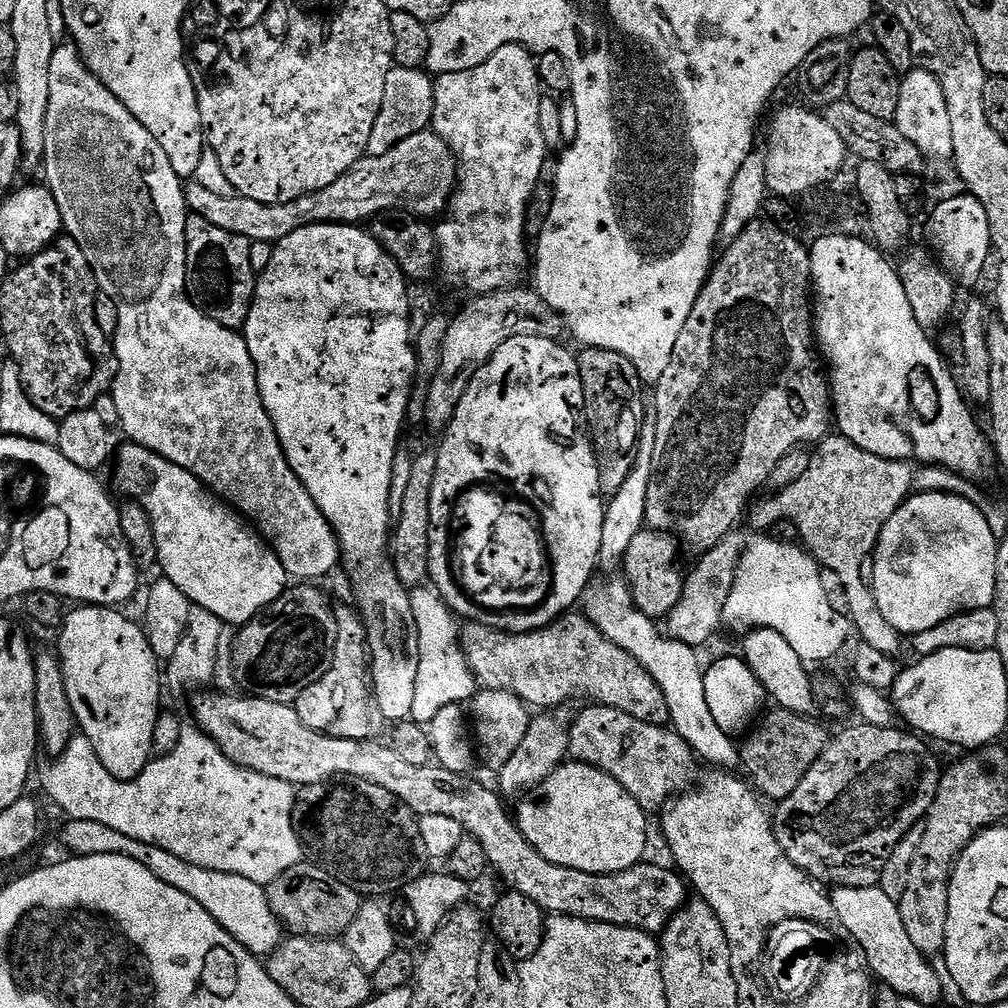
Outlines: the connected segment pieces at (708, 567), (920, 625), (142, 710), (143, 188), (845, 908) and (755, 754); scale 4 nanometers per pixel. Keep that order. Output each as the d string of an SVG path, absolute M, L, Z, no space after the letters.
M733 530L726 534L726 538L722 538L722 542L718 542L718 546L703 553L692 569L687 569L678 606L674 606L674 610L666 618L667 635L673 640L681 640L684 644L699 649L700 644L706 643L719 630L720 623L725 623L726 620L726 598L730 598L730 590L734 590L736 571L749 543L749 537L744 537L740 530Z
M916 492L909 495L903 506L882 526L882 534L876 543L876 550L872 553L874 558L874 578L870 585L874 598L878 598L878 610L882 610L882 618L894 626L894 630L901 637L911 638L922 634L922 630L930 630L938 626L938 622L946 622L946 618L957 616L960 612L973 612L983 608L992 608L996 602L996 563L998 562L998 550L1000 545L994 530L990 530L990 522L984 517L984 509L981 505L973 504L964 496L955 496L949 492Z
M76 606L76 608L67 613L64 617L63 624L58 629L58 637L60 636L60 652L58 651L58 659L60 661L60 669L64 675L64 689L70 698L70 706L72 713L76 716L76 722L79 731L86 737L90 738L90 742L94 746L94 754L98 754L98 758L102 762L102 766L106 770L110 770L110 774L114 774L116 780L133 780L138 778L138 774L142 774L142 770L153 759L152 743L154 742L155 723L162 711L160 705L160 680L162 684L162 664L156 659L154 650L150 650L150 642L146 638L143 627L139 623L136 624L128 616L116 612L112 606Z
M71 42L61 43L54 50L54 58L50 58L50 100L46 109L46 146L44 147L44 159L42 161L43 183L51 192L54 202L58 202L60 211L60 223L63 231L71 236L78 246L82 246L82 254L86 254L86 262L90 262L90 270L96 279L96 287L103 295L114 298L118 306L118 330L114 337L116 349L116 381L112 384L111 396L114 398L114 406L118 406L119 427L131 443L138 446L146 446L154 454L174 462L174 466L182 466L190 470L202 483L215 492L225 504L236 509L245 521L250 522L251 527L259 532L274 550L276 557L282 562L289 577L296 582L316 582L319 576L324 576L335 564L341 563L340 544L336 540L334 530L330 522L318 510L314 498L302 486L302 482L290 470L290 462L286 462L286 454L278 442L278 434L274 430L274 422L262 402L262 394L258 390L258 378L256 367L250 358L250 350L246 346L243 335L232 328L227 328L215 316L208 316L194 302L188 298L186 290L186 222L189 218L188 203L184 200L185 185L178 174L174 174L174 166L170 166L170 158L166 158L166 150L158 146L154 134L102 86L102 82L89 72L84 61L80 59L80 51Z
M879 886L874 888L837 888L831 889L834 910L838 910L840 928L848 931L856 939L859 949L869 969L881 985L893 988L902 998L917 1000L925 1006L940 1004L942 983L932 968L929 957L921 954L918 946L910 942L906 934L906 925L902 922L900 905L890 898Z
M776 708L766 716L743 737L744 744L742 740L739 745L740 762L743 771L748 771L751 787L761 797L769 796L772 802L779 802L798 790L798 782L806 778L806 770L810 770L826 750L830 732L818 721L812 720L811 715L800 716L785 708Z

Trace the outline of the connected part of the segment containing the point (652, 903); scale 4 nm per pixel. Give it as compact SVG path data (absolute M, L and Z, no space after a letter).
M201 692L204 693L192 704L195 723L234 763L293 786L322 784L337 778L365 780L401 800L413 812L413 817L442 814L445 818L454 818L467 835L482 842L491 871L497 872L511 891L530 898L530 902L537 904L545 914L660 934L689 903L689 885L683 875L671 867L641 862L630 870L614 874L586 874L582 870L570 870L570 866L546 862L520 833L509 811L507 814L504 810L501 793L491 792L486 785L471 780L471 775L441 768L436 762L413 766L399 756L391 743L379 744L376 738L347 740L315 732L298 718L295 707L290 704L259 700L251 694Z

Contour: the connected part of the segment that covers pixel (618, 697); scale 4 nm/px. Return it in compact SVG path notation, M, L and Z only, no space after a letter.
M583 611L566 612L554 623L533 632L499 632L496 628L487 628L485 624L475 622L468 622L465 625L459 633L460 646L481 689L512 692L533 709L540 708L536 710L556 710L559 704L574 699L581 692L582 695L592 699L589 701L614 710L622 710L622 714L630 714L630 718L638 718L651 724L669 723L668 703L656 679L631 654L622 650L622 646L604 637L589 622Z

